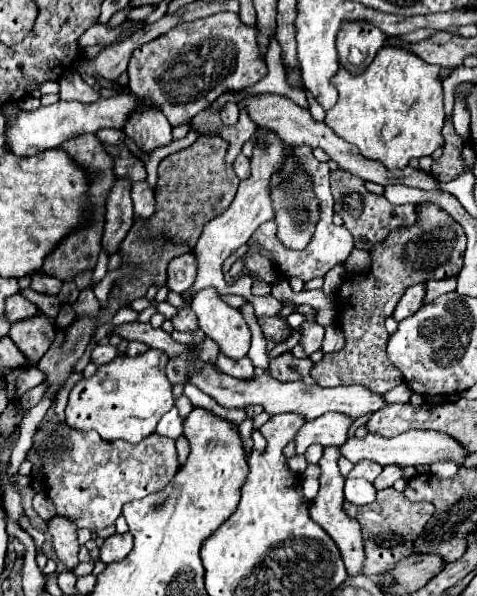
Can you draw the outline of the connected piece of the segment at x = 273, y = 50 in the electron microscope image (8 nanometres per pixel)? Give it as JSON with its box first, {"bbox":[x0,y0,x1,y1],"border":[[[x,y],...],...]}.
{"bbox":[240,38,308,108],"border":[[[272,38],[270,46],[268,46],[268,56],[266,56],[266,66],[268,66],[268,74],[256,82],[256,86],[250,86],[246,90],[240,90],[242,96],[258,96],[258,94],[282,94],[290,100],[294,100],[296,104],[300,104],[302,108],[308,108],[306,102],[306,94],[300,88],[292,88],[286,80],[286,70],[282,66],[282,58],[280,58],[280,44]]]}

